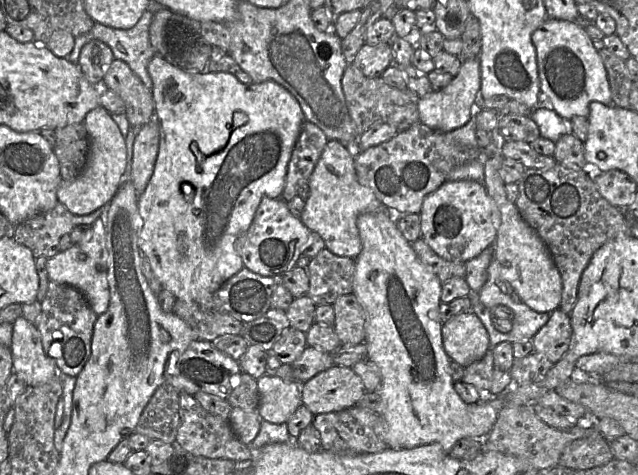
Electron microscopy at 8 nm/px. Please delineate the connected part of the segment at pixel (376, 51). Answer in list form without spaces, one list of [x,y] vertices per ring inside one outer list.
[[[365,44],[357,53],[352,65],[364,76],[369,78],[381,77],[382,73],[393,64],[391,44]]]

